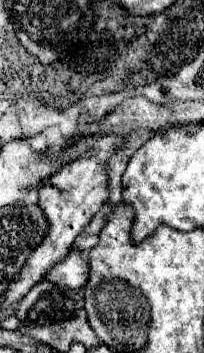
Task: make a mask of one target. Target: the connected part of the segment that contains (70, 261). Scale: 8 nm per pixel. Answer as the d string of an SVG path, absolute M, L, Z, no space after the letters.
M70 250L70 254L58 262L46 276L50 282L56 282L58 286L80 290L88 282L88 260L84 254Z

